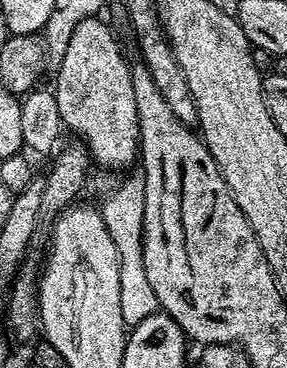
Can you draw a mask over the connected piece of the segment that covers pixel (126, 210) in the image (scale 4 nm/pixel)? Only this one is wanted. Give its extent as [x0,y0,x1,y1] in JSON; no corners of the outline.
[100,166,159,327]

